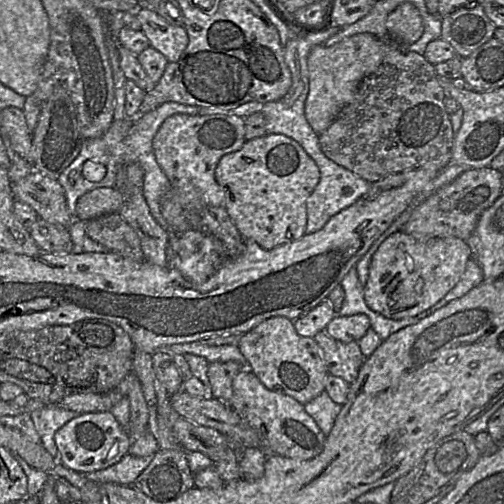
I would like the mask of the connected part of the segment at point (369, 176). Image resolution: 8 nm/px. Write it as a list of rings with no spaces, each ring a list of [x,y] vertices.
[[[389,43],[379,67],[361,81],[352,101],[343,107],[332,124],[319,134],[321,150],[327,158],[369,183],[416,168],[441,171],[452,161],[455,137],[450,115],[445,110],[445,98],[434,65],[423,55]]]

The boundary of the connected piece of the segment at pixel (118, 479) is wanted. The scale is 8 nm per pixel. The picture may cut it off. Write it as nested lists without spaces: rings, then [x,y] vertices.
[[[127,453],[116,464],[102,470],[83,473],[83,475],[87,479],[98,483],[112,482],[132,486],[151,460],[152,456],[138,457]]]

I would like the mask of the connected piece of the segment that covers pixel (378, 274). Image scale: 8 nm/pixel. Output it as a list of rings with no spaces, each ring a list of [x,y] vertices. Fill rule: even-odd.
[[[398,231],[389,235],[378,247],[376,252],[373,254],[370,265],[368,279],[364,287],[364,299],[367,306],[373,311],[383,315],[386,318],[393,320],[401,320],[408,317],[413,317],[421,312],[429,309],[435,305],[440,299],[442,299],[460,280],[462,274],[466,270],[468,261],[472,259],[471,249],[467,241],[463,241],[456,237],[430,237],[430,238],[415,238],[409,234]]]

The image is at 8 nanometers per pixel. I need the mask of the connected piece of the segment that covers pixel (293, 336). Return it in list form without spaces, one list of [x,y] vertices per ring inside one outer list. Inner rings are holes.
[[[268,318],[242,334],[237,347],[246,359],[246,368],[269,390],[291,396],[302,404],[324,392],[329,373],[323,351],[313,337],[300,336],[292,320]]]

